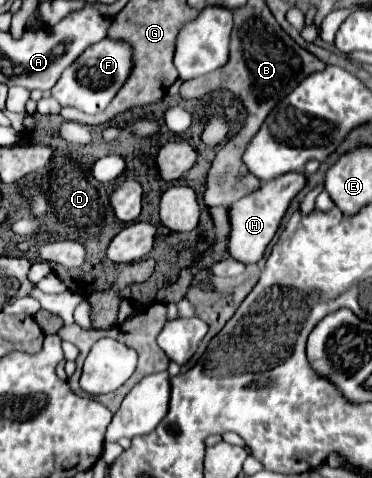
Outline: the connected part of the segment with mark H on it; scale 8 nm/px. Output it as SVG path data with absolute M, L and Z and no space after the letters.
M289 172L289 174L283 174L275 180L271 180L271 182L263 182L259 190L237 200L229 208L229 216L231 216L229 254L235 260L241 260L243 264L259 262L265 256L265 248L275 238L275 234L281 226L281 220L287 214L293 198L305 188L305 184L307 184L307 178L303 172Z

